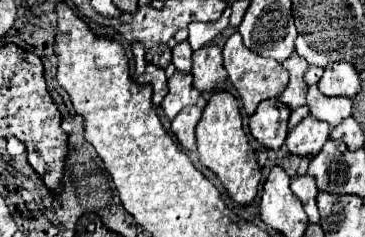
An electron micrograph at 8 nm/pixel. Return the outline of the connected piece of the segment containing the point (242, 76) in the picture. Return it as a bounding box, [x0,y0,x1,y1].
[223,32,289,114]

